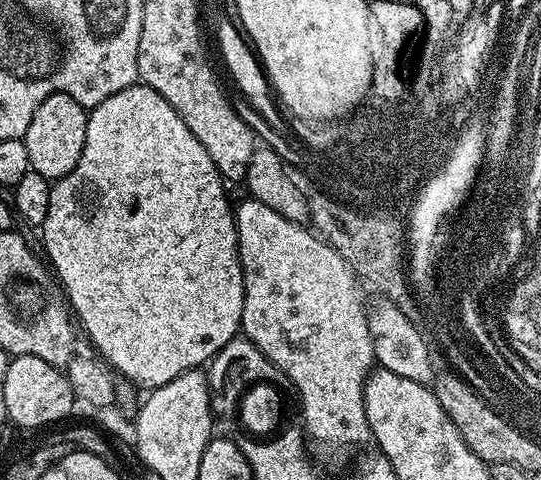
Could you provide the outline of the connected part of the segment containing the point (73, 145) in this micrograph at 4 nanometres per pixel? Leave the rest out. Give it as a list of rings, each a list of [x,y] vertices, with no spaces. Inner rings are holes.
[[[57,92],[40,106],[36,106],[36,114],[32,114],[32,123],[28,126],[24,137],[28,146],[28,162],[31,172],[40,174],[48,181],[56,181],[80,162],[80,150],[84,150],[84,134],[88,112],[68,94]]]

